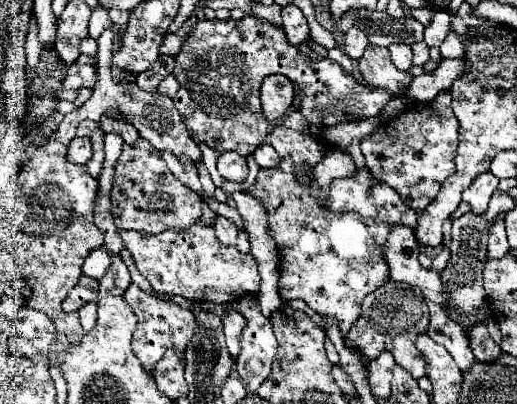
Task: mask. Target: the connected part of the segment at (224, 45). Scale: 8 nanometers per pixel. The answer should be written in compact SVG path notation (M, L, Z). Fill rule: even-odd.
M244 17L240 23L234 19L204 19L194 25L192 33L182 43L182 51L174 59L176 65L172 75L180 83L174 95L174 107L186 123L190 137L196 143L208 143L220 153L238 151L248 157L268 135L270 123L266 123L266 115L260 107L260 85L266 75L286 75L297 84L304 91L300 113L308 123L320 129L370 119L390 101L386 91L376 91L358 83L356 77L346 73L336 61L324 57L310 59L286 41L284 31L258 17ZM214 49L226 51L228 55L190 57L192 51L210 53Z

